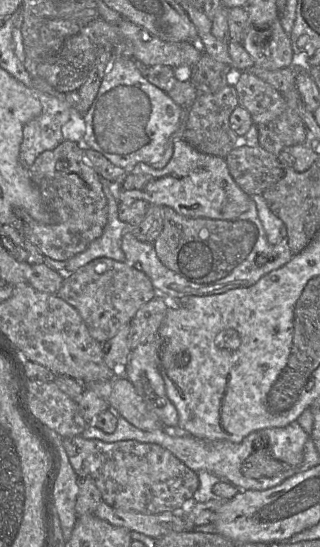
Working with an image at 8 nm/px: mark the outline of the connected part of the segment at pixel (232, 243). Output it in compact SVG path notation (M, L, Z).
M170 207L161 208L163 229L153 242L155 252L165 267L190 282L220 280L248 256L256 243L257 228L250 221L190 218Z

